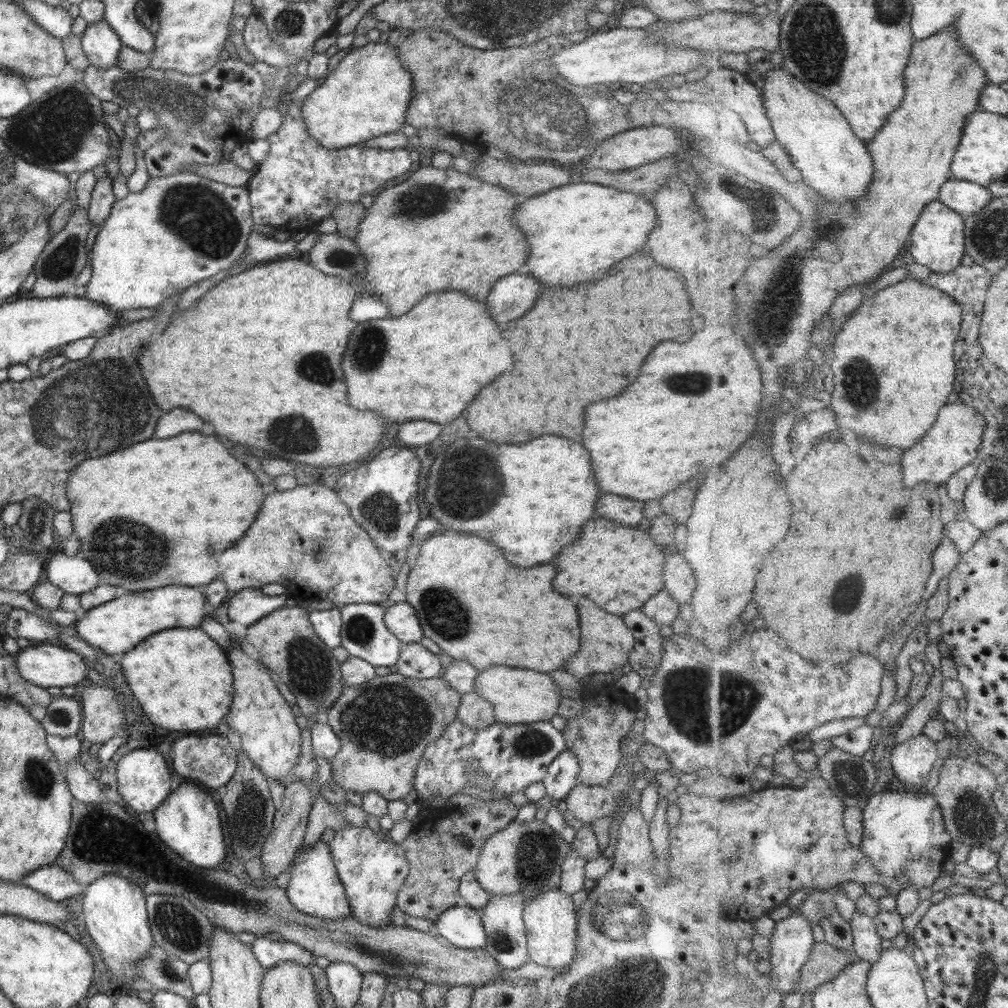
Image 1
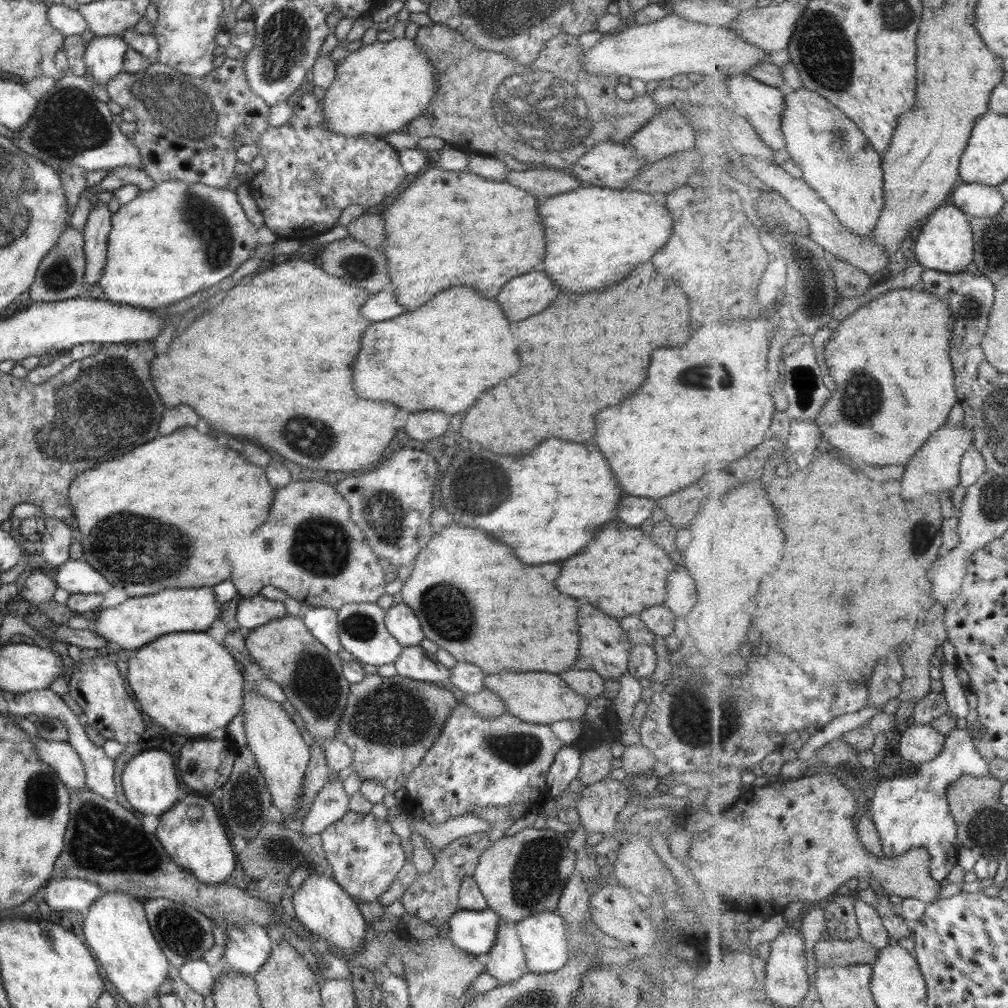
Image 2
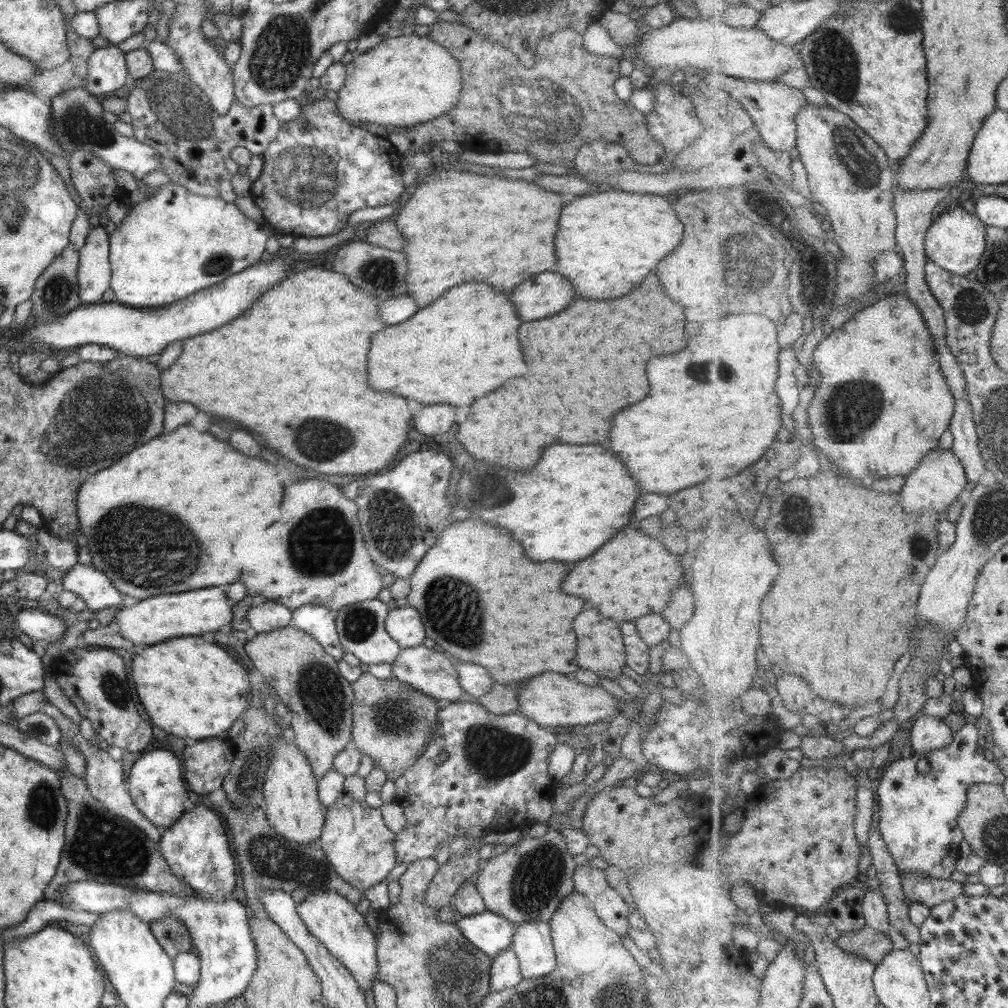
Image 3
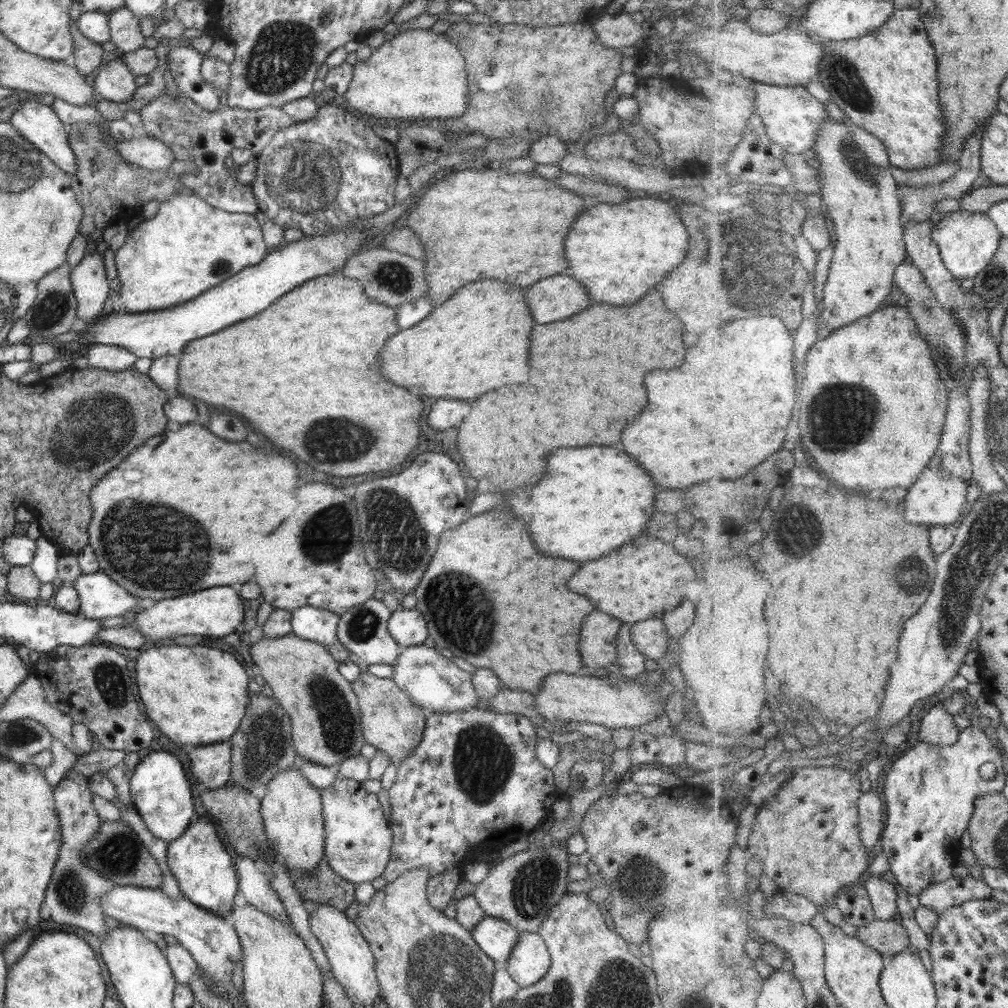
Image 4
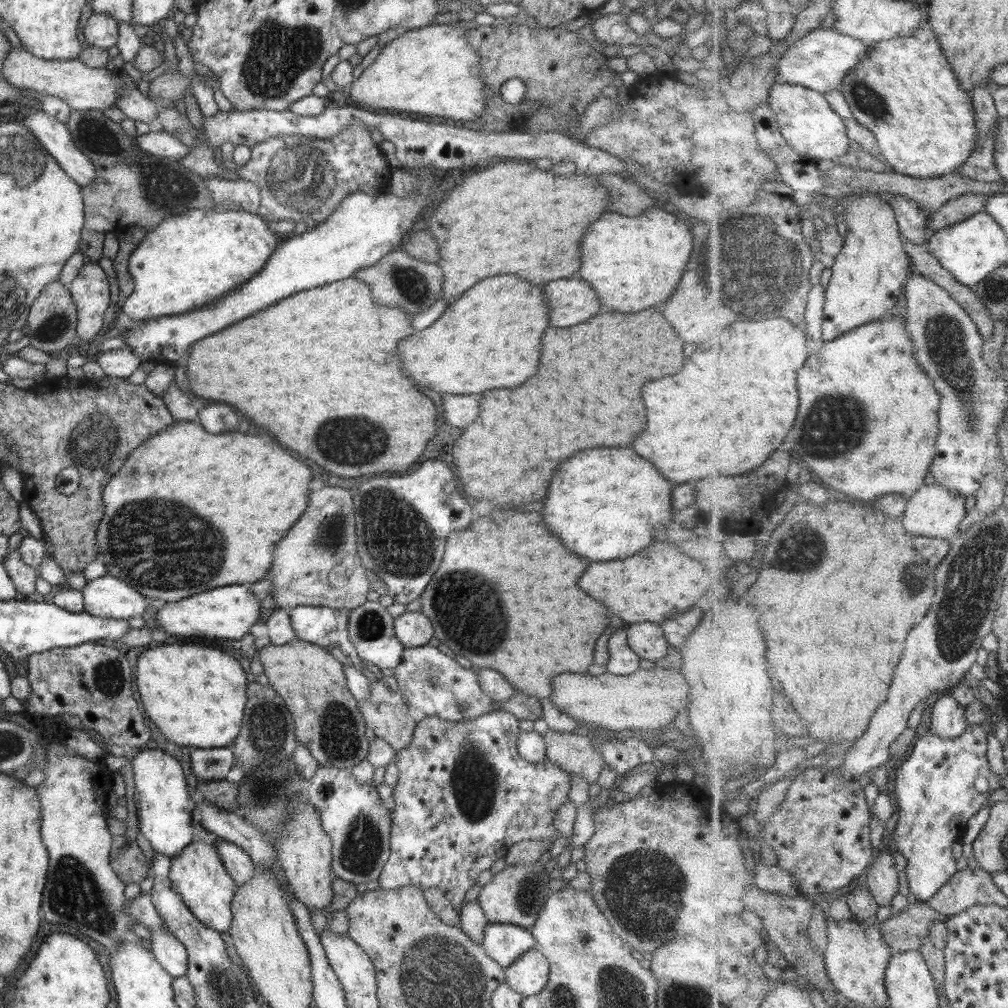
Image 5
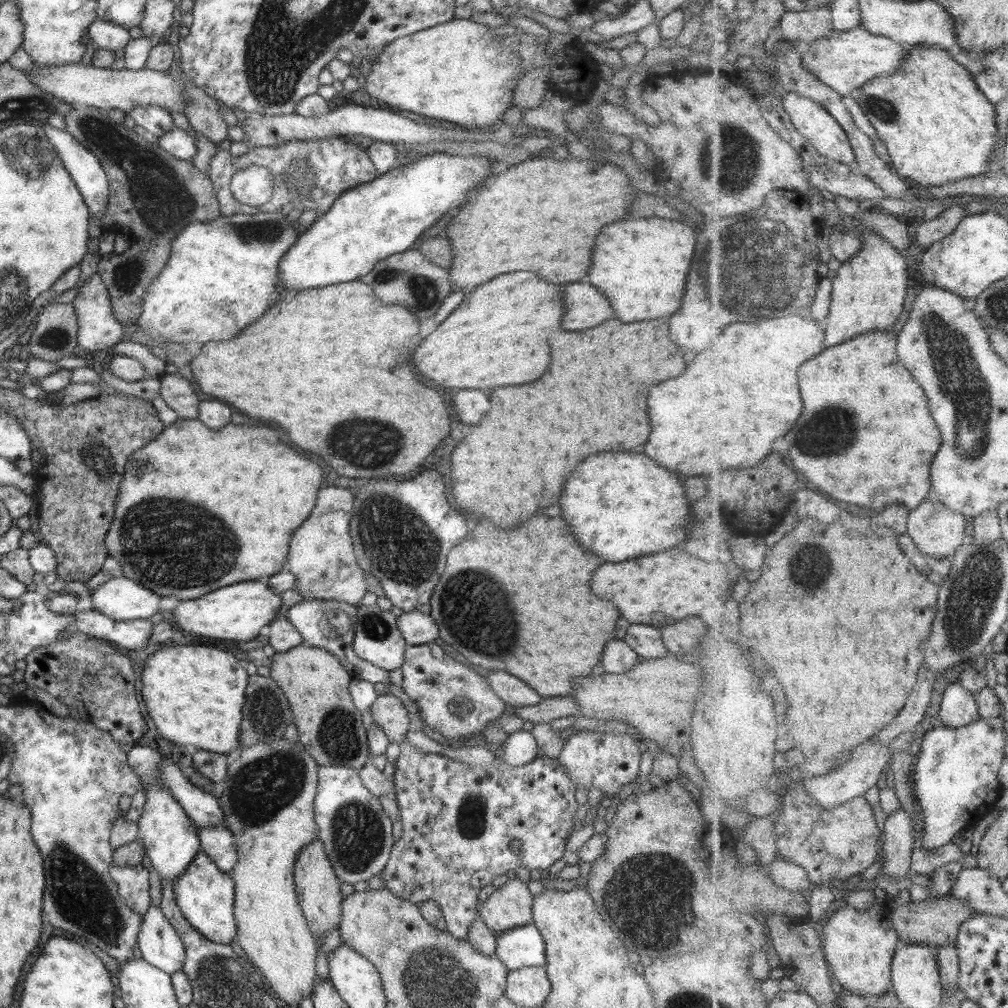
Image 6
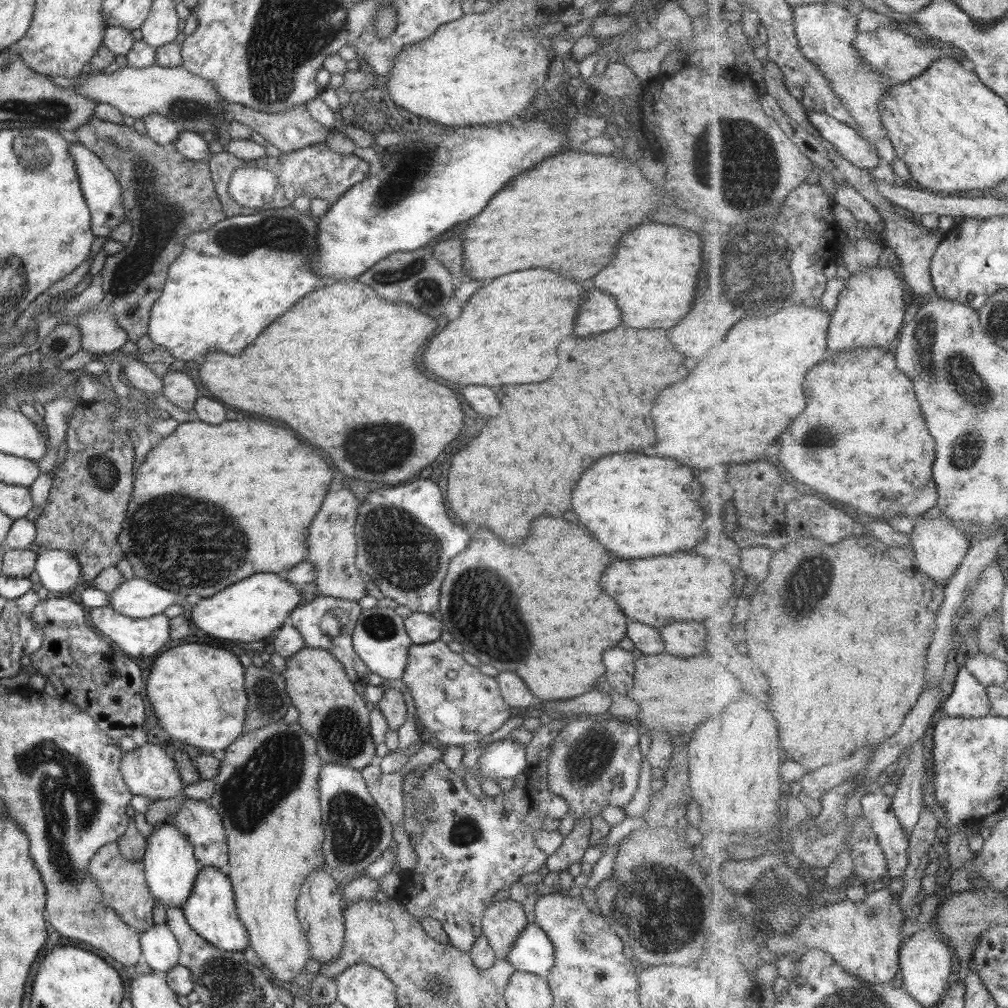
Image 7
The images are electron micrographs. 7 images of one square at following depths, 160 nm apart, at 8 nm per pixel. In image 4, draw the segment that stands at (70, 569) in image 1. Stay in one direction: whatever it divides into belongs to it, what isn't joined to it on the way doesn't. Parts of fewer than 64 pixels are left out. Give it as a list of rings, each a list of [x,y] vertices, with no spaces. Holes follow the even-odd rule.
[[[99,571],[81,573],[71,585],[78,596],[79,614],[89,620],[121,616],[137,602],[135,596]]]

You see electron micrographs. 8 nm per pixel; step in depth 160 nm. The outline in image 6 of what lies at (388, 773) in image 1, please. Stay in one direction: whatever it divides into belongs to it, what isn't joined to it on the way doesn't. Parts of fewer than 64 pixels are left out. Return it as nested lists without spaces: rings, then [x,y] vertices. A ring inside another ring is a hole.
[[[385,691],[376,696],[368,712],[373,724],[381,728],[389,743],[401,744],[409,730],[409,718],[403,703],[393,694]]]

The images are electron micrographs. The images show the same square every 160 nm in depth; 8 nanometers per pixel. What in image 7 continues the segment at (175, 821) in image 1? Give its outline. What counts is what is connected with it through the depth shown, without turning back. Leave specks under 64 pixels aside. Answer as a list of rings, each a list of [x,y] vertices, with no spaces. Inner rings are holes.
[[[202,866],[193,881],[188,898],[180,908],[191,930],[215,948],[222,951],[242,952],[248,946],[246,930],[235,912],[232,884],[224,870]]]

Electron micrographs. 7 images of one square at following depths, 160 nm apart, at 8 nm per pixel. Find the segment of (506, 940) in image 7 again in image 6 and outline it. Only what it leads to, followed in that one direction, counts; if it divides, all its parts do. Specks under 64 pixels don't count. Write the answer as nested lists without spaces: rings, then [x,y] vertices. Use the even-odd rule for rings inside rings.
[[[509,875],[509,879],[480,904],[478,914],[483,924],[496,935],[508,928],[531,923],[533,899],[525,881]]]

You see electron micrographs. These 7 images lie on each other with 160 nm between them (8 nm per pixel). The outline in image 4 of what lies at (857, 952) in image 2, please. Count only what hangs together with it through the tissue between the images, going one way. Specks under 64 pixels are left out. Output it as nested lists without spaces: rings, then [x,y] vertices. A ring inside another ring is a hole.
[[[876,918],[867,926],[858,927],[855,935],[881,954],[885,954],[885,952],[899,954],[910,944],[908,929],[904,927],[901,921],[895,922]]]

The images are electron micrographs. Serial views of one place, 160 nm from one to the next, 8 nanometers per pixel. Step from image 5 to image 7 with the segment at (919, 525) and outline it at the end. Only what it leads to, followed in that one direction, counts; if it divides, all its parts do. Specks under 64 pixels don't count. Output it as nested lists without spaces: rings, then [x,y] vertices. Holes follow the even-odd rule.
[[[942,515],[935,519],[921,519],[909,537],[912,540],[916,565],[937,584],[943,586],[951,582],[952,576],[956,574],[968,555],[970,543],[973,543],[965,538],[959,523],[945,520]]]

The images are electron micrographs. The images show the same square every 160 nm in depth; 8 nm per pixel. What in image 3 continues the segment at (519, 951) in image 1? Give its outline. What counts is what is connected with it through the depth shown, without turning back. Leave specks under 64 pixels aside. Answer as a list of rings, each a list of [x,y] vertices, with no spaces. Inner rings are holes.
[[[511,946],[500,950],[489,967],[488,992],[497,992],[513,988],[521,979],[517,957]]]

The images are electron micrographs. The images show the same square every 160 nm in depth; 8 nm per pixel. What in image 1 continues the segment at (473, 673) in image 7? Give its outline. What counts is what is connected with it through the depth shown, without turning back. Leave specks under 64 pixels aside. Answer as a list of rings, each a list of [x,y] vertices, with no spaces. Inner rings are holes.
[[[400,643],[395,665],[397,673],[410,679],[435,678],[439,674],[440,658],[421,643]]]

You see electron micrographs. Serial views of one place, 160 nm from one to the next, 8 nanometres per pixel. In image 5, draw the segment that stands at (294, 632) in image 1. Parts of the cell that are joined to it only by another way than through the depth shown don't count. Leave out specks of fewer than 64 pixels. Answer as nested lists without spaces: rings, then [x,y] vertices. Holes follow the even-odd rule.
[[[297,639],[282,645],[265,645],[257,652],[268,686],[283,699],[290,713],[296,742],[309,750],[320,766],[350,769],[366,759],[366,725],[345,684],[341,663],[324,648]]]

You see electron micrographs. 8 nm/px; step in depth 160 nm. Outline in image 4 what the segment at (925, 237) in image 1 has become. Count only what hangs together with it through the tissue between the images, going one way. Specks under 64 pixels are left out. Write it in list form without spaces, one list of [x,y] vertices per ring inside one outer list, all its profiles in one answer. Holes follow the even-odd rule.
[[[963,209],[944,215],[936,224],[932,238],[939,246],[946,268],[958,279],[978,277],[993,262],[1004,239],[988,213],[972,213]]]

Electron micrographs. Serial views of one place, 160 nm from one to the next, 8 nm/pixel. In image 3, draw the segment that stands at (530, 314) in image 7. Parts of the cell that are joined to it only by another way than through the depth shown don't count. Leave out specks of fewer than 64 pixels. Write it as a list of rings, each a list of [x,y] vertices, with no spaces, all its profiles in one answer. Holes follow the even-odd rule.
[[[461,284],[449,288],[439,300],[414,312],[407,320],[387,326],[371,335],[371,348],[367,352],[367,380],[375,392],[391,390],[397,396],[417,400],[421,404],[451,404],[469,406],[473,398],[495,390],[507,378],[525,374],[523,354],[517,344],[517,326],[521,322],[515,316],[507,294],[491,290],[487,284]]]

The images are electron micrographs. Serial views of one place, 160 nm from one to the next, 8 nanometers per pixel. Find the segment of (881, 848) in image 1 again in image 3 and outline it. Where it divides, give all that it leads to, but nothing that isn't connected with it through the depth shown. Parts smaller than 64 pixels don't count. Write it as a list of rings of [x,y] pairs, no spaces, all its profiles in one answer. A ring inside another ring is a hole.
[[[971,720],[966,726],[955,732],[956,739],[949,747],[928,751],[927,753],[914,752],[909,758],[903,758],[891,763],[885,770],[882,780],[877,787],[878,798],[878,828],[883,840],[891,852],[897,867],[903,873],[924,872],[926,875],[948,879],[955,872],[955,864],[961,855],[961,842],[965,840],[964,832],[960,827],[960,814],[968,806],[969,788],[977,784],[997,784],[1002,786],[1006,777],[1000,762],[991,760],[990,756],[979,748],[979,728]],[[927,759],[930,762],[930,771],[927,774],[917,772],[917,762]]]

